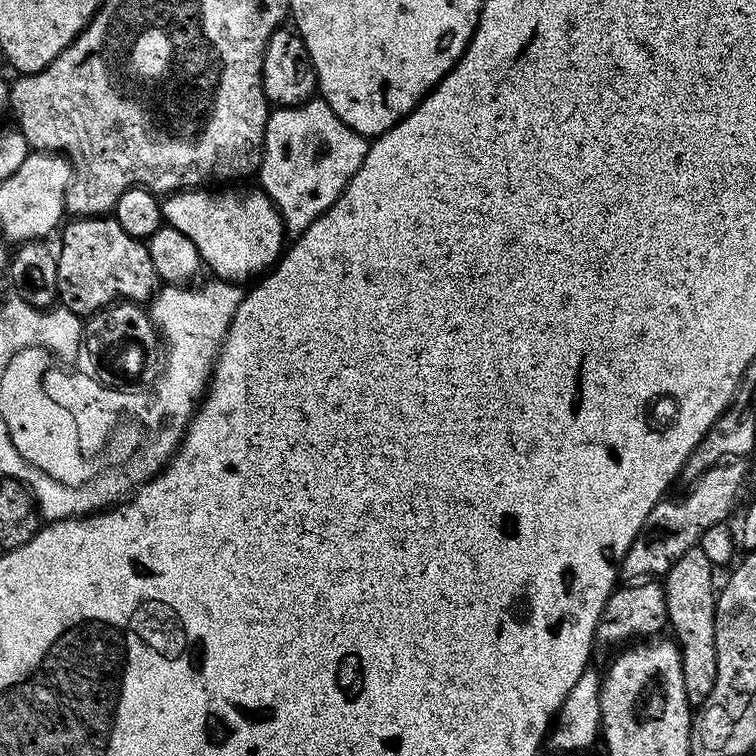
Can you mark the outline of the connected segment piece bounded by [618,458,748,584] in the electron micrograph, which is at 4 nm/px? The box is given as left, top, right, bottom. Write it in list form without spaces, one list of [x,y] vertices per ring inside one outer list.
[[[732,458],[715,464],[697,478],[685,496],[677,500],[665,498],[656,504],[654,510],[650,510],[648,523],[634,538],[630,550],[626,550],[618,569],[619,579],[629,584],[642,584],[665,577],[686,550],[699,545],[702,534],[706,534],[710,526],[725,523],[735,510],[748,480],[748,468],[744,463],[743,459]]]

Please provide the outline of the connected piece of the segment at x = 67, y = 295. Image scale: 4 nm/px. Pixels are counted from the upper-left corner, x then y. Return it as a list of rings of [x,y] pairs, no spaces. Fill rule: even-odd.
[[[111,215],[69,219],[59,236],[60,248],[56,252],[59,307],[87,318],[109,304],[148,302],[156,295],[158,277],[154,262],[150,262],[147,243],[126,234]]]

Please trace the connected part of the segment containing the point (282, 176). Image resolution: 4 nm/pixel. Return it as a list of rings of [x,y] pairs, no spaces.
[[[322,98],[293,108],[273,107],[268,114],[259,187],[274,202],[289,233],[307,230],[346,190],[368,153],[369,141],[358,135]]]

